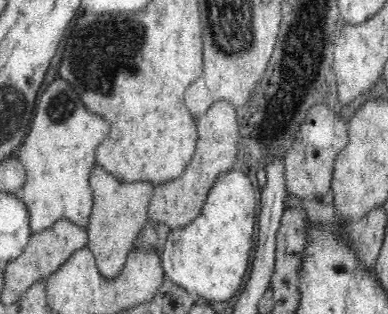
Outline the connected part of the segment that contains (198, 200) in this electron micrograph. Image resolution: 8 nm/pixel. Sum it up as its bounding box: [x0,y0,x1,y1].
[148,101,239,230]

